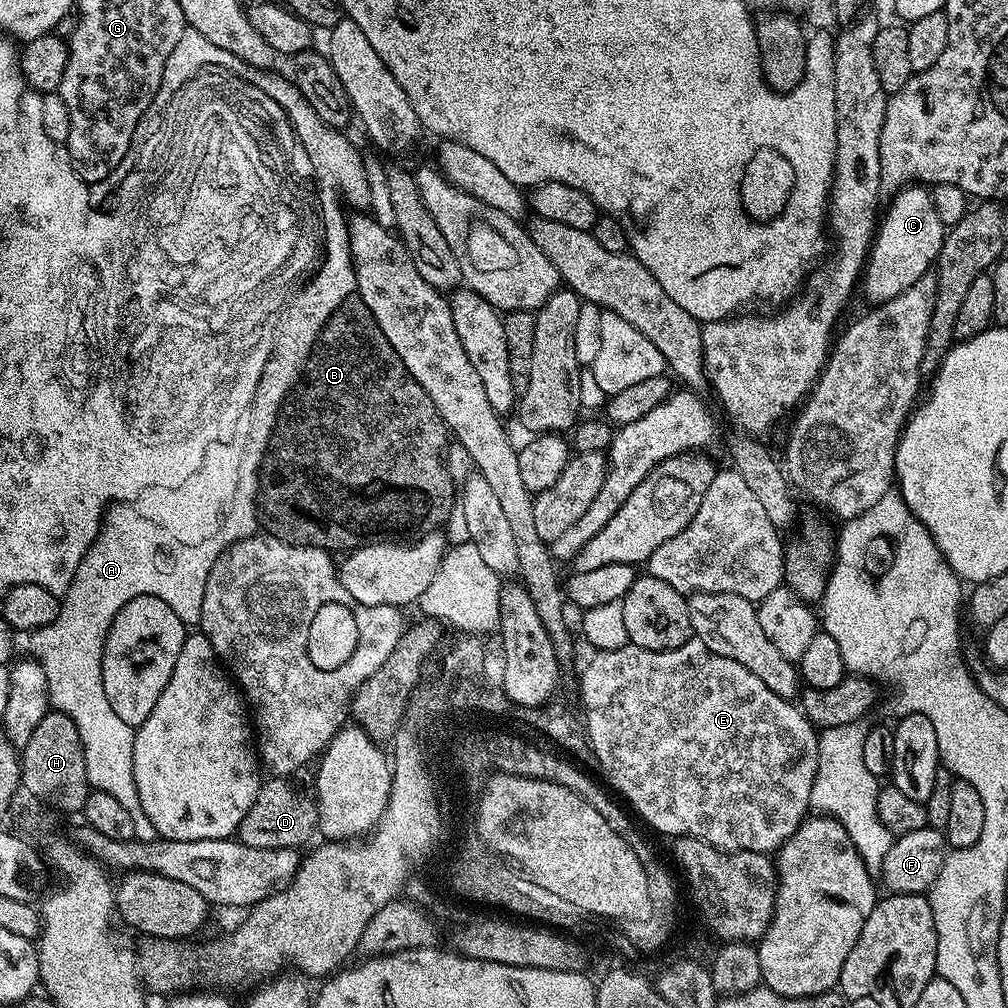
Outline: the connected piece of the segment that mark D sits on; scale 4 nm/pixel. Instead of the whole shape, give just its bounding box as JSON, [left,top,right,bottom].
[238,778,317,849]

